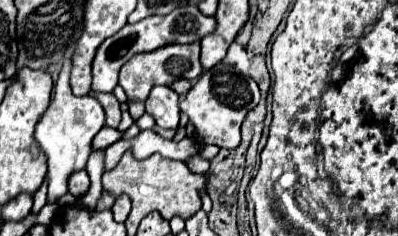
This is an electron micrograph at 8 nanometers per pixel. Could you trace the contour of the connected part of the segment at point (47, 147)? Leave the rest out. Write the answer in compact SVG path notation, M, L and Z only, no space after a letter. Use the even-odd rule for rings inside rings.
M65 60L63 70L55 82L55 94L51 98L51 104L45 110L45 114L39 118L37 130L35 130L35 138L41 144L43 152L47 154L47 162L49 162L47 202L57 202L59 196L67 194L69 174L85 168L85 162L91 154L91 140L105 124L105 114L97 98L93 98L91 94L81 96L81 98L73 96L71 86L69 86L69 70L71 70L71 60Z

